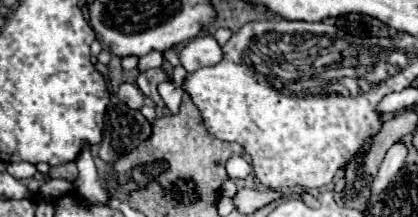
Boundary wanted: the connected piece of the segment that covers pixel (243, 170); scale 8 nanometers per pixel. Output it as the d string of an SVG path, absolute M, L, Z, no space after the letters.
M232 157L232 159L226 163L226 169L228 169L228 175L230 175L232 179L238 179L238 177L246 179L246 177L252 173L252 167L250 167L250 163L246 161L246 157Z

